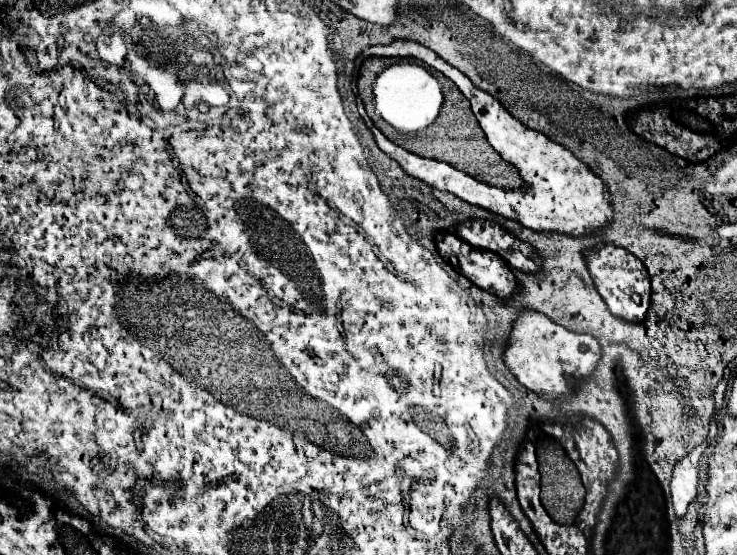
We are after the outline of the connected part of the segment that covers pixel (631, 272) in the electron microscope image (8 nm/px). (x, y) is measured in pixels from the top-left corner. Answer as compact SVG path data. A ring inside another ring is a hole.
M600 245L598 249L588 253L586 261L588 261L590 275L592 275L592 279L598 287L598 293L602 295L602 299L608 305L610 313L616 315L616 317L622 317L630 323L644 321L646 313L650 309L652 287L650 287L648 271L642 265L642 261L636 259L626 249L620 249L620 247L614 247L614 245Z

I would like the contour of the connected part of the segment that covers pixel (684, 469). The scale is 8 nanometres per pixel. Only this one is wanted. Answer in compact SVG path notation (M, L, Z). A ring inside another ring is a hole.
M708 443L696 447L674 469L674 475L670 481L670 491L672 491L672 501L674 501L674 509L676 509L678 517L684 517L688 511L688 505L698 497L700 463L702 463L702 455L704 455L706 447L708 447Z

